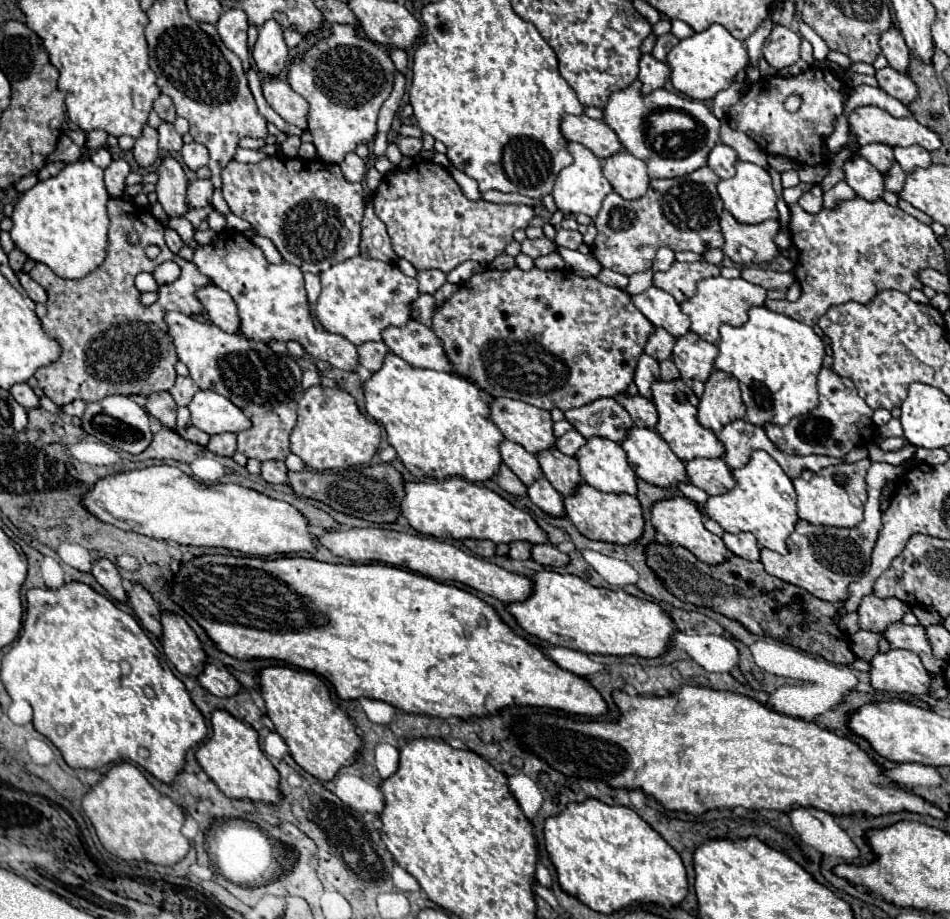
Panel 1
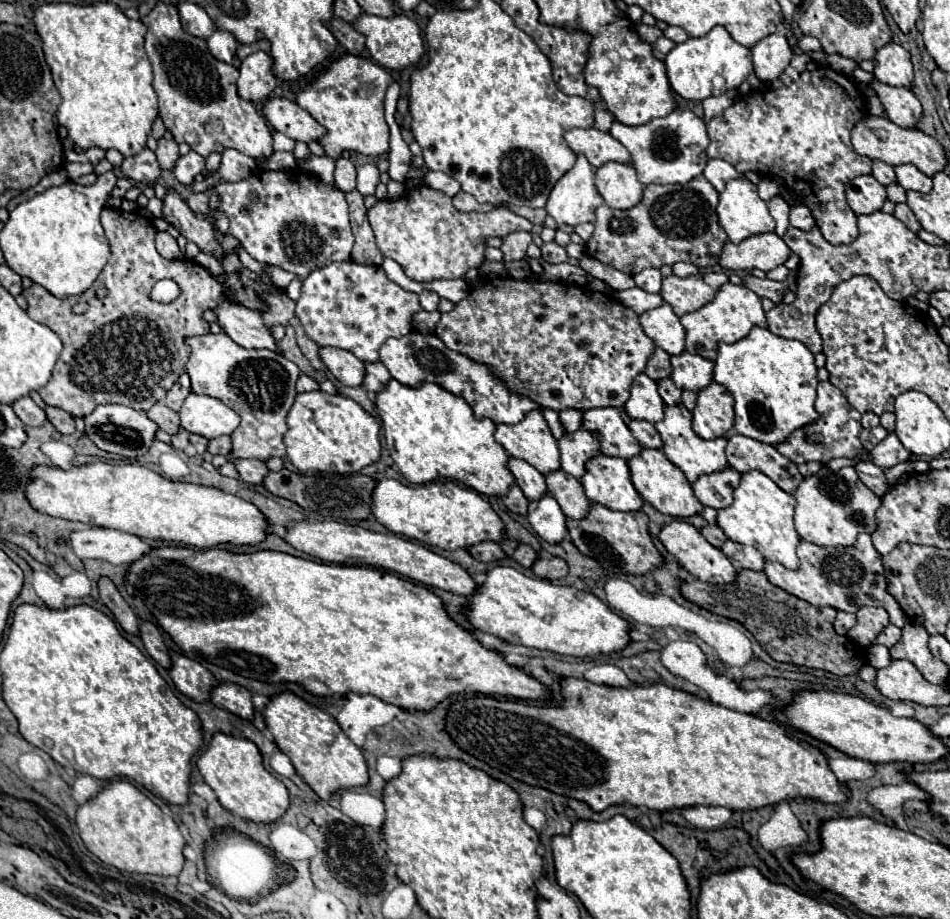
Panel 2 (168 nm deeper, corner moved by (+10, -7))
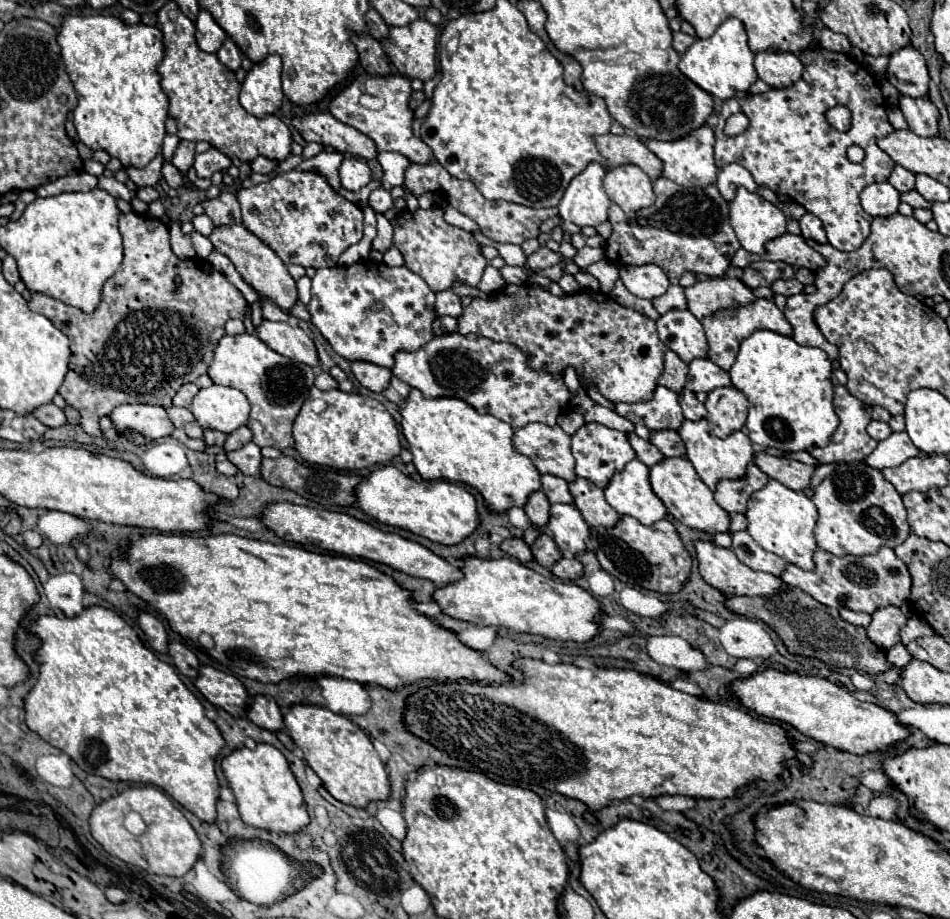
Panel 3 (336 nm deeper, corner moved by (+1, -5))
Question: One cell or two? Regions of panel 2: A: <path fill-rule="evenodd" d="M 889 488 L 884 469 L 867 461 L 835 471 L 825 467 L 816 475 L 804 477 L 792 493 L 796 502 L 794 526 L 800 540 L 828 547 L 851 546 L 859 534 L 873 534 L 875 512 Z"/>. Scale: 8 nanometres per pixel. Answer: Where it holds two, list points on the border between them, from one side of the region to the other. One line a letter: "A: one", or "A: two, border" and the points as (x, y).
A: two, border (854, 466), (853, 468), (858, 477), (881, 498)

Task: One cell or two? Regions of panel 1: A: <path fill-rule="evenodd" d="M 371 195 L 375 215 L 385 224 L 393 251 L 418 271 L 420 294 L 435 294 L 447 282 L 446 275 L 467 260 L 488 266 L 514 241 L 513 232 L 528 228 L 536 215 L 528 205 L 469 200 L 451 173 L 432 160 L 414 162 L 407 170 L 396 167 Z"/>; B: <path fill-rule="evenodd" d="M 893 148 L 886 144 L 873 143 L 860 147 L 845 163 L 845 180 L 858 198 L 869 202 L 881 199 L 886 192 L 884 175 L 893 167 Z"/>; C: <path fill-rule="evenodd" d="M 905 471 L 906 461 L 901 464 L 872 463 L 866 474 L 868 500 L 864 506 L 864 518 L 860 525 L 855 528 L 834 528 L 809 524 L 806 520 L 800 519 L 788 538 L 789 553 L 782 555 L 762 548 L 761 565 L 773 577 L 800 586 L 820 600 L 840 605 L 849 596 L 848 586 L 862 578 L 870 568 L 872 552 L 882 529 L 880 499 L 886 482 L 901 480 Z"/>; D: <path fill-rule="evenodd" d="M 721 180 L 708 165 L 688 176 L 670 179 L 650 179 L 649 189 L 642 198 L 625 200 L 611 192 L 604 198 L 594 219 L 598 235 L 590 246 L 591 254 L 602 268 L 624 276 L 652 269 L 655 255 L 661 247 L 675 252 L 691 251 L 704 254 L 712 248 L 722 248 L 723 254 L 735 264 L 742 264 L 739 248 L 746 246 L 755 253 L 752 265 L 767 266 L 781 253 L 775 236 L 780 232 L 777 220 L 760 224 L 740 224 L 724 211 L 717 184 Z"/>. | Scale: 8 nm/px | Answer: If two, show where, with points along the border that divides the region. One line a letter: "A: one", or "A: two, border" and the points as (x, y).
A: two, border (418, 271), (422, 269), (440, 269), (445, 275)
B: two, border (857, 153), (870, 162), (883, 175)
C: one
D: two, border (723, 210), (719, 221), (723, 236), (722, 247)

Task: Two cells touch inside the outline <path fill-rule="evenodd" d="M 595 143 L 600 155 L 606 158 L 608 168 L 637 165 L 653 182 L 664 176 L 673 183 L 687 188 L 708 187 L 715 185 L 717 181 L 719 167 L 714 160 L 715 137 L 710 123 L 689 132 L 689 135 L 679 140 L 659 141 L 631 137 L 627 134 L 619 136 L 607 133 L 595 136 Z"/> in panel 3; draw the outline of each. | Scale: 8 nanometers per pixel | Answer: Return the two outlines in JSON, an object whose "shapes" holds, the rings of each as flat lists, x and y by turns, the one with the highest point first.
{"shapes":[[[710,123,689,132,689,135,685,136,684,139,669,141,655,139,641,140,652,151,652,154,656,155,660,162,662,162,661,176,687,188,715,185,719,167,716,166,714,160,715,137]],[[607,133,595,136,595,143,600,155,606,158,608,168,637,165,651,181,656,182,661,177,662,162,652,154,641,138]]]}

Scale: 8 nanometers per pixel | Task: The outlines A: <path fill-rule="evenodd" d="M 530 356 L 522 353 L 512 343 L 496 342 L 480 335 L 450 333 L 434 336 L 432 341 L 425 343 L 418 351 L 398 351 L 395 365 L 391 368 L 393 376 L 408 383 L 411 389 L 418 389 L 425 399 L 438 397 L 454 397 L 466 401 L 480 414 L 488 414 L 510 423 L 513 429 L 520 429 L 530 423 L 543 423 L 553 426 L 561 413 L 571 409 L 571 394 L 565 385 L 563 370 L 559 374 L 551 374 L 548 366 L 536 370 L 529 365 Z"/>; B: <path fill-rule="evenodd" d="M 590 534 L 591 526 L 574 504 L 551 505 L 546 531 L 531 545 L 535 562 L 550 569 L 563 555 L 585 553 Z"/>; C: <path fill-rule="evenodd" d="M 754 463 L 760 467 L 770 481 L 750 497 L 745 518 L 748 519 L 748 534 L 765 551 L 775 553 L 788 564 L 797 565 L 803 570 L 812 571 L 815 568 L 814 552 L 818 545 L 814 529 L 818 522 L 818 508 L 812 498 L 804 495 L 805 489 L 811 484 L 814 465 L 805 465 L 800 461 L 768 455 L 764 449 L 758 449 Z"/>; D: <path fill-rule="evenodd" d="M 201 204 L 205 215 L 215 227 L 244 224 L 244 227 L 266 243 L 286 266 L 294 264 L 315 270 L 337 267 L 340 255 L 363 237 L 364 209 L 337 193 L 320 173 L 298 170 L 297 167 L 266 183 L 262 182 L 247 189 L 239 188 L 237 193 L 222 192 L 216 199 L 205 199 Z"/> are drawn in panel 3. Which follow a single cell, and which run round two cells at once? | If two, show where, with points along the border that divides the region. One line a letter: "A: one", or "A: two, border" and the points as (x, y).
A: one
B: two, border (546, 531), (555, 542), (564, 554)
C: two, border (771, 478), (775, 478), (789, 488), (803, 492)
D: two, border (235, 193), (239, 208), (243, 223)

